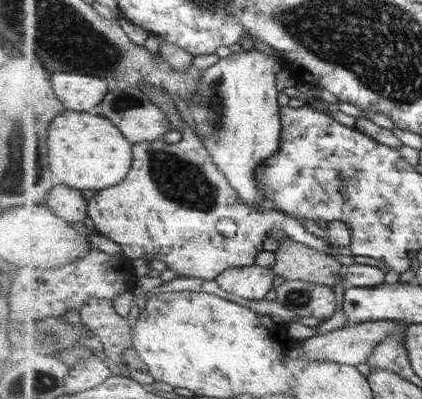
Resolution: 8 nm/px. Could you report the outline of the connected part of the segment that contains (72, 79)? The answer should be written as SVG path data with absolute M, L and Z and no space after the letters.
M54 72L51 81L58 98L68 110L93 112L108 92L108 80L85 73Z

